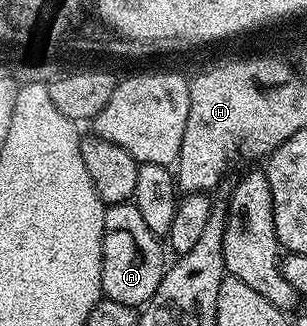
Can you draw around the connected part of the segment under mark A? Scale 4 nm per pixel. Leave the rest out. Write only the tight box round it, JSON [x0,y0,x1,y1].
[101,201,167,307]

